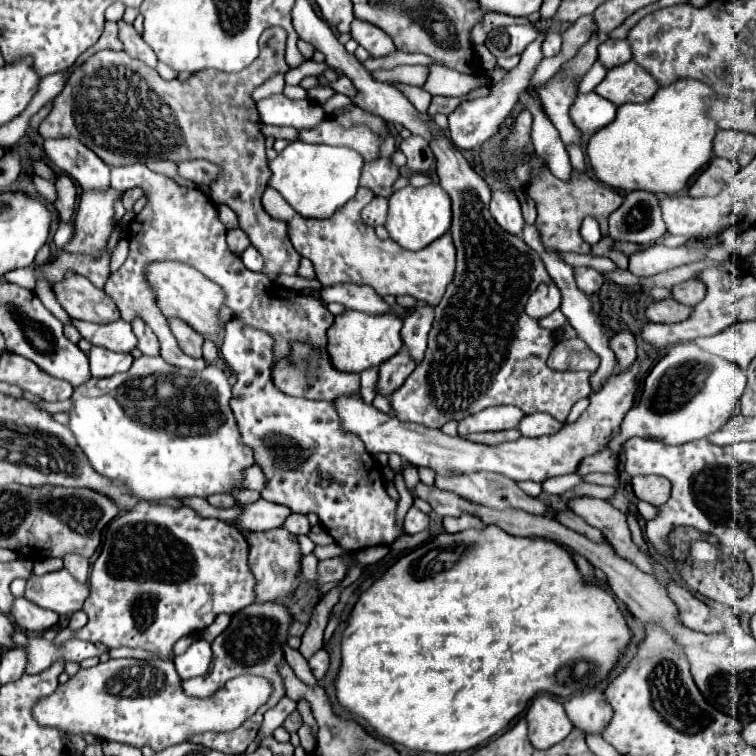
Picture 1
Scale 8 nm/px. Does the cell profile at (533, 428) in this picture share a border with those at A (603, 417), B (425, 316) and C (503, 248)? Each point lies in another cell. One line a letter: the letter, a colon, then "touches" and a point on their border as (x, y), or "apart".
A: touches (543, 435)
B: apart
C: touches (548, 413)

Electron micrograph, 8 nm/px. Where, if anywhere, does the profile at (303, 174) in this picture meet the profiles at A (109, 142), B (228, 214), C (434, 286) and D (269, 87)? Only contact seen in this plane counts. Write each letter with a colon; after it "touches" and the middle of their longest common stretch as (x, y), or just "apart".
A: touches (271, 172)
B: apart
C: touches (310, 216)
D: apart

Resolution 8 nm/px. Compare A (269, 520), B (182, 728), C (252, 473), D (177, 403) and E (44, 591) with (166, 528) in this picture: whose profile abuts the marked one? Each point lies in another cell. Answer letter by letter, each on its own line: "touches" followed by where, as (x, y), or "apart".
A: touches (237, 528)
B: touches (160, 658)
C: apart
D: touches (147, 500)
E: touches (89, 594)

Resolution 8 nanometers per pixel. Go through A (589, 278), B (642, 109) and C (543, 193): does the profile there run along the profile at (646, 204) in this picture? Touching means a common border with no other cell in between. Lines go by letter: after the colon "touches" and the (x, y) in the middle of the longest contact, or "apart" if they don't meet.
A: apart
B: touches (645, 190)
C: touches (613, 212)

